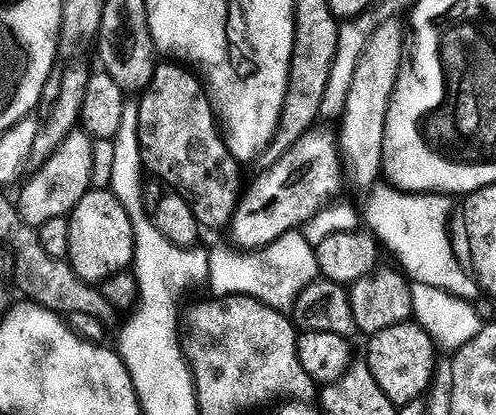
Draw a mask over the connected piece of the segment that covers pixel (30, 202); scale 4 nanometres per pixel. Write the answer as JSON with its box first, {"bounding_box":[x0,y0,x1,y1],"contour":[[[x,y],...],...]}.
{"bounding_box":[16,132,94,228],"contour":[[[71,132],[57,148],[54,149],[54,155],[51,156],[44,164],[44,168],[40,168],[35,174],[29,175],[26,187],[22,190],[22,195],[16,198],[18,214],[24,221],[35,228],[43,226],[48,220],[56,220],[64,218],[74,213],[76,204],[80,204],[80,200],[92,188],[90,177],[94,174],[94,146],[91,136],[85,132]]]}

